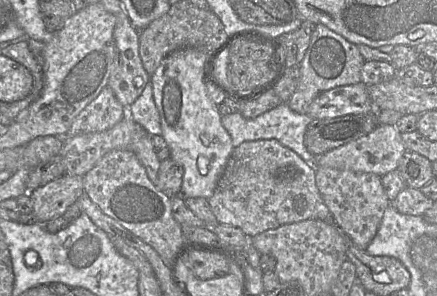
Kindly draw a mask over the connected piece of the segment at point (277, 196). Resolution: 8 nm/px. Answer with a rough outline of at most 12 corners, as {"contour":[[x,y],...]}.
{"contour":[[276,139],[234,147],[208,201],[248,237],[333,222],[316,168]]}

